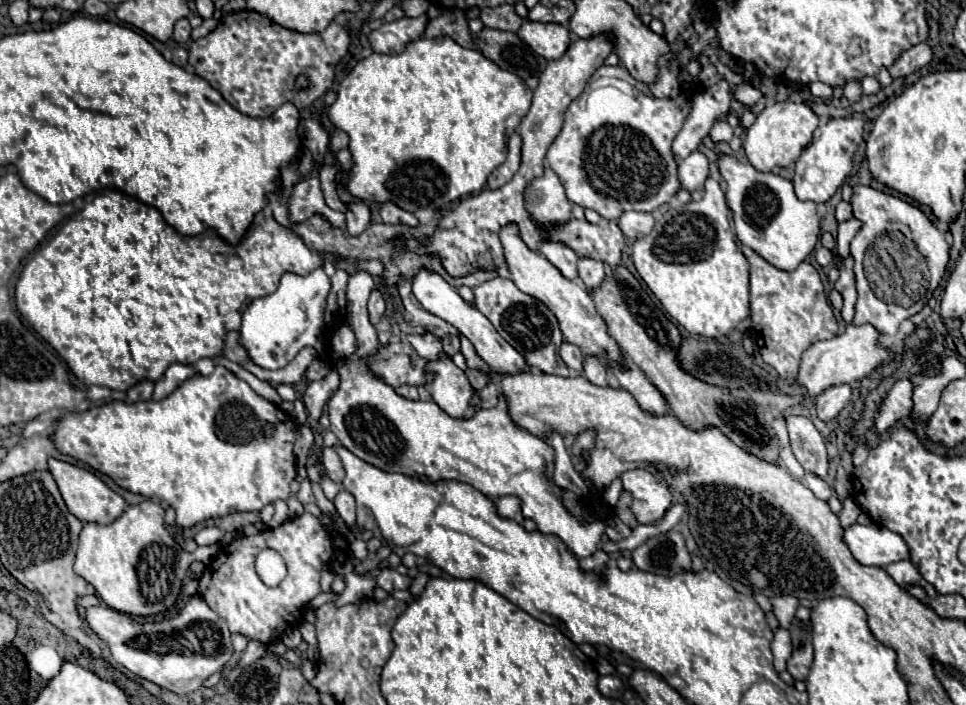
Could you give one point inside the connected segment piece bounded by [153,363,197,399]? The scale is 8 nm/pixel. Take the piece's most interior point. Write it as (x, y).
(177, 373)

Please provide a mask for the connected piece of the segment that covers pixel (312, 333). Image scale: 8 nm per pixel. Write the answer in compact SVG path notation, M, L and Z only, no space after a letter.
M317 267L315 271L311 271L309 275L301 277L301 275L293 275L293 273L285 273L281 277L281 283L277 287L275 293L267 295L265 299L255 299L243 313L243 323L241 323L241 329L239 329L239 341L243 345L243 349L247 351L247 357L263 367L263 369L281 369L285 367L303 347L307 345L313 346L318 357L325 362L329 362L327 359L325 347L323 344L323 327L325 327L325 303L327 303L327 295L331 291L331 279L327 277L325 269L323 267Z

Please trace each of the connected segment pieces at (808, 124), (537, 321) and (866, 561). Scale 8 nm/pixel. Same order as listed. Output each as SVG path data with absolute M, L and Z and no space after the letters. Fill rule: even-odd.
M769 103L755 119L755 123L747 129L743 139L743 149L749 163L759 171L771 171L773 167L789 167L807 147L813 137L813 131L819 125L817 113L807 103Z
M499 275L491 281L473 287L473 301L475 301L475 309L481 311L493 323L497 333L527 357L529 367L535 367L551 375L563 375L563 377L571 375L571 369L563 363L559 355L559 345L563 343L559 321L545 303L519 291L511 279Z
M855 523L845 529L843 539L861 565L887 567L889 563L911 559L905 539L895 535L895 531L887 531L887 527L879 527L877 523Z

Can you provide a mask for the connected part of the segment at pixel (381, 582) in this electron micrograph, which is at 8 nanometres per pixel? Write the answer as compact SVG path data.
M383 569L379 577L375 577L375 587L381 587L391 593L393 589L407 589L411 585L411 579L407 575L399 575L395 569Z

